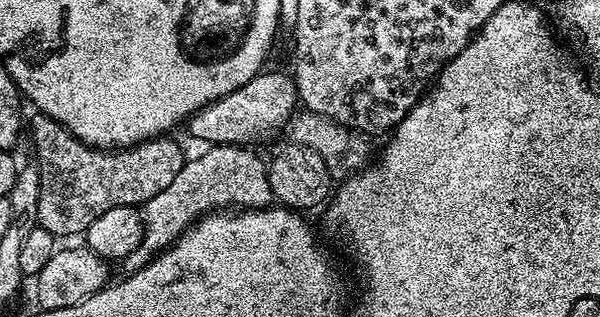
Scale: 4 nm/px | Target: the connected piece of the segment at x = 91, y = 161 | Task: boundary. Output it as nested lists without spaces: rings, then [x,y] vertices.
[[[41,112],[34,116],[29,121],[29,133],[31,129],[35,136],[34,160],[41,179],[35,221],[38,228],[49,231],[57,239],[86,234],[88,227],[113,207],[142,207],[169,186],[185,162],[182,147],[167,135],[108,151],[84,144],[64,125]]]

